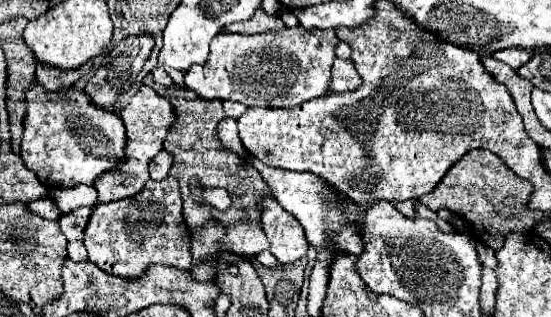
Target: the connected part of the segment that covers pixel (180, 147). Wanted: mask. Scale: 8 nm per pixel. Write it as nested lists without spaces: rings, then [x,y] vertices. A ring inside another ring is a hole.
[[[147,73],[143,79],[145,85],[155,89],[159,95],[163,95],[175,109],[175,125],[171,125],[163,149],[167,153],[173,153],[173,167],[169,171],[171,177],[177,177],[181,185],[181,195],[183,195],[183,215],[189,225],[189,229],[199,229],[203,221],[223,221],[223,225],[239,225],[239,221],[255,221],[261,225],[261,201],[263,197],[273,197],[271,189],[267,183],[263,183],[261,173],[245,159],[237,157],[233,151],[225,149],[217,141],[217,123],[225,119],[223,107],[219,99],[203,99],[195,91],[187,87],[163,87],[153,81],[153,75]],[[197,177],[205,187],[223,187],[231,193],[231,207],[227,211],[217,211],[209,205],[199,205],[191,199],[189,193],[189,179]]]

